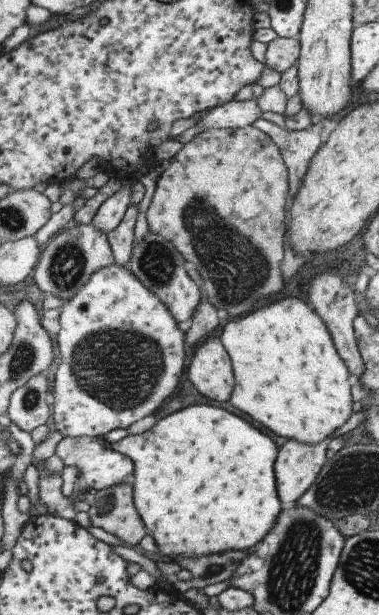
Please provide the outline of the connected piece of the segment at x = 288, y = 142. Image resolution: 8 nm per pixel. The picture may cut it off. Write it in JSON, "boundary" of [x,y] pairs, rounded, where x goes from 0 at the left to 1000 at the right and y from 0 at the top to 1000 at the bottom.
{"boundary":[[[678,192],[668,205],[715,224],[715,229],[736,241],[747,265],[757,276],[760,327],[781,315],[797,299],[799,286],[818,255],[842,239],[842,213],[847,202],[842,197],[821,200],[807,210],[794,213],[755,213],[718,198],[691,192]]]}

